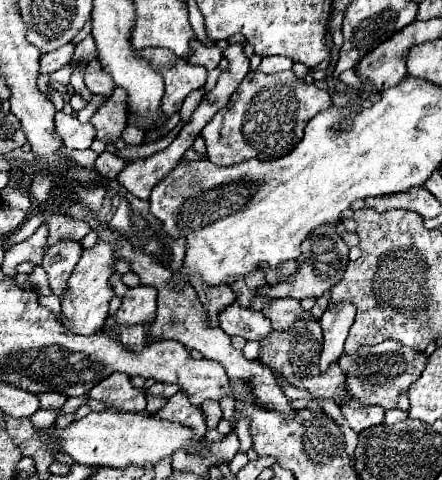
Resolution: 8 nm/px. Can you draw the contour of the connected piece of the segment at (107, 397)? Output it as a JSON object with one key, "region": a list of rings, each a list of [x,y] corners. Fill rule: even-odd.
{"region":[[[114,373],[112,377],[100,381],[100,385],[90,391],[90,399],[102,401],[116,411],[126,413],[140,413],[146,409],[146,393],[136,389],[124,373]]]}

